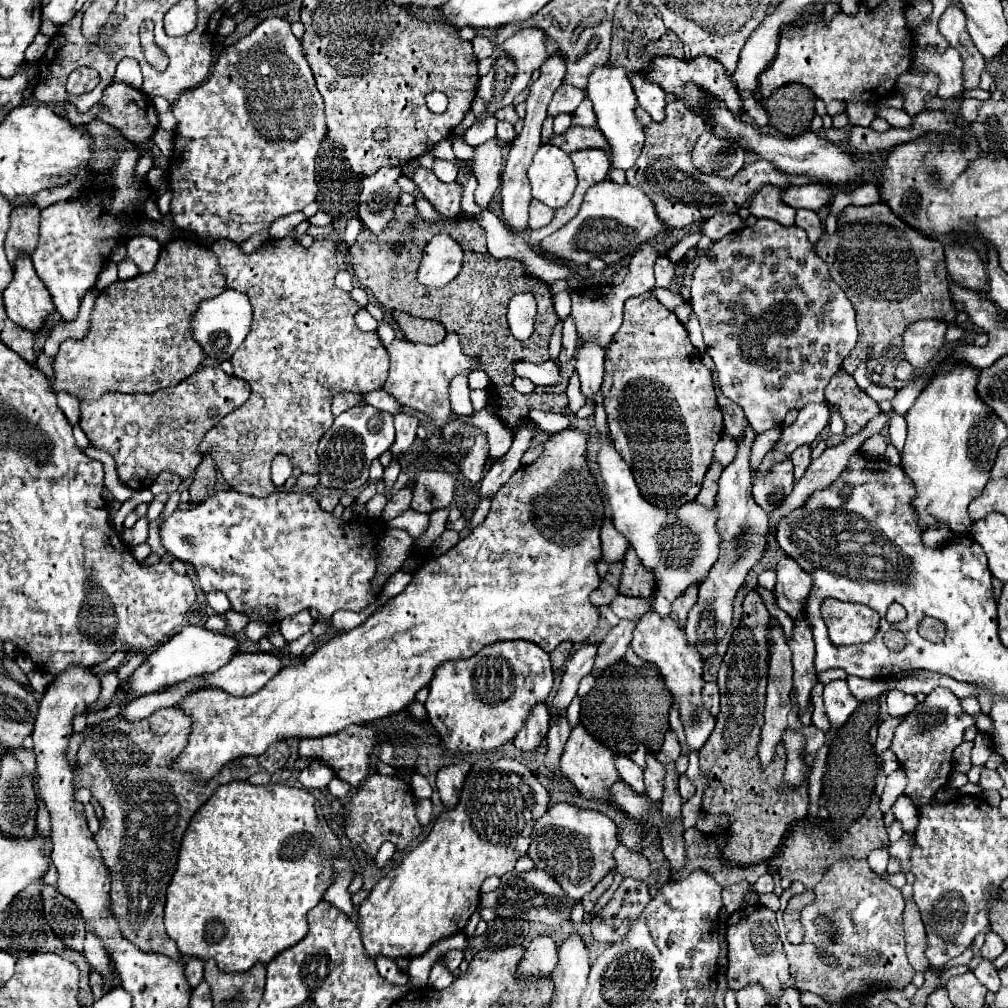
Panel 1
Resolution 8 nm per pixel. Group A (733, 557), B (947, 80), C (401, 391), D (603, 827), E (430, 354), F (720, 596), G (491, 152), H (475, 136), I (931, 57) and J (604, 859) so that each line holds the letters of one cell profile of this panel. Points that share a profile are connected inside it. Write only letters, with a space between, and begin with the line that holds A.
A F
B I
C E
D J
G
H

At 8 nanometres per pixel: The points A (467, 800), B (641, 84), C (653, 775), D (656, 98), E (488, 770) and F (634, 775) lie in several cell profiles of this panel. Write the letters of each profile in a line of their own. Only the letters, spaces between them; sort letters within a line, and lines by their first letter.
A E
B D
C
F

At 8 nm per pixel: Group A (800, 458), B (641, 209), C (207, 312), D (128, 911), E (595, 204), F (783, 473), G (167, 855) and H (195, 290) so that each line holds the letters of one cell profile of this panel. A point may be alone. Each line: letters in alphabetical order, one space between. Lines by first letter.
A
B E
C
D G
F
H

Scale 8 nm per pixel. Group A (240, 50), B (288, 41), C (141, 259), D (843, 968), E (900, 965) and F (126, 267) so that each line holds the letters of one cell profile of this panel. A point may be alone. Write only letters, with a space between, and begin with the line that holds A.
A B
C
D E
F

